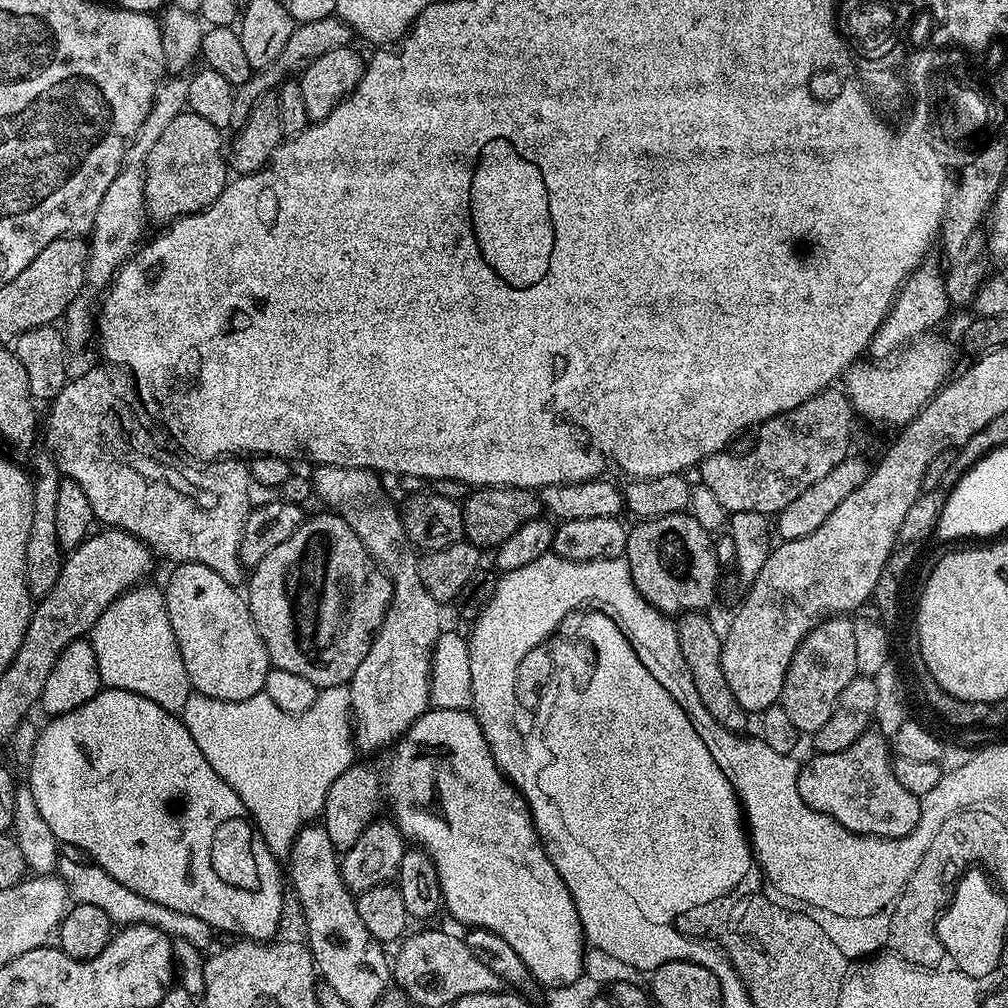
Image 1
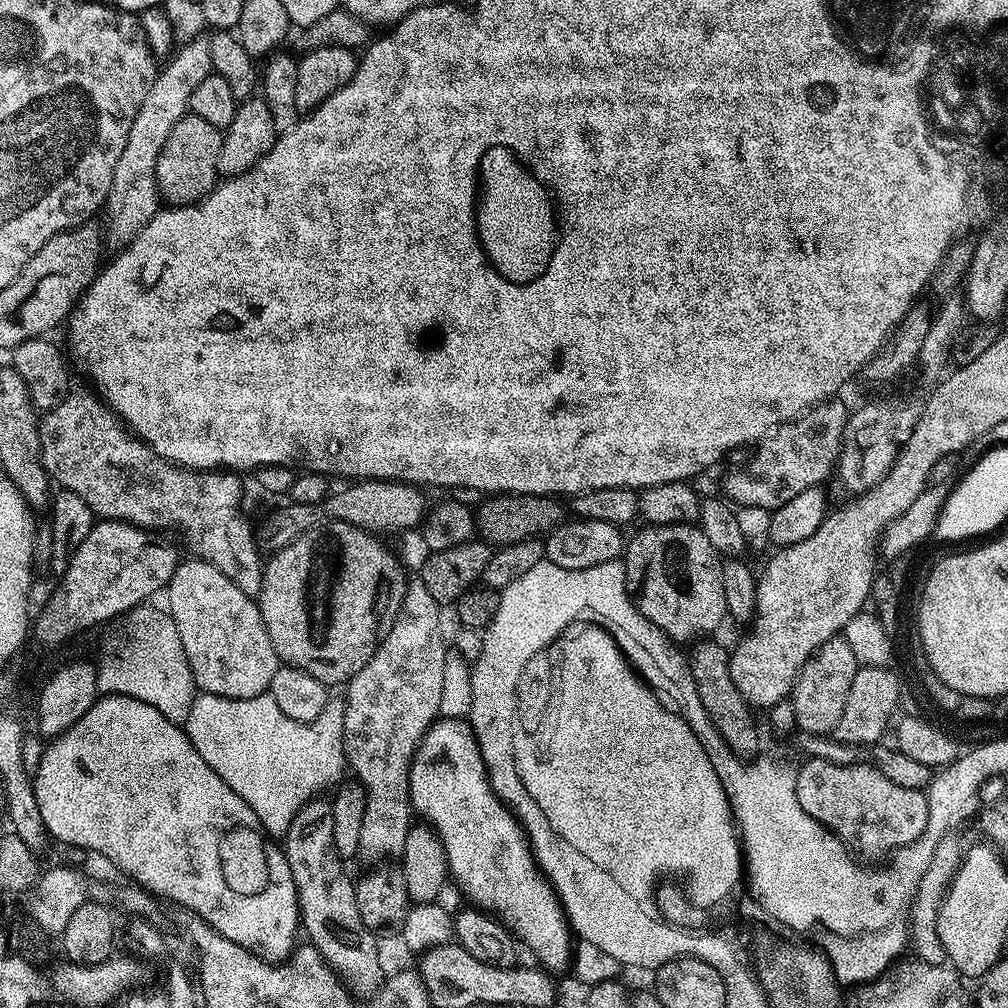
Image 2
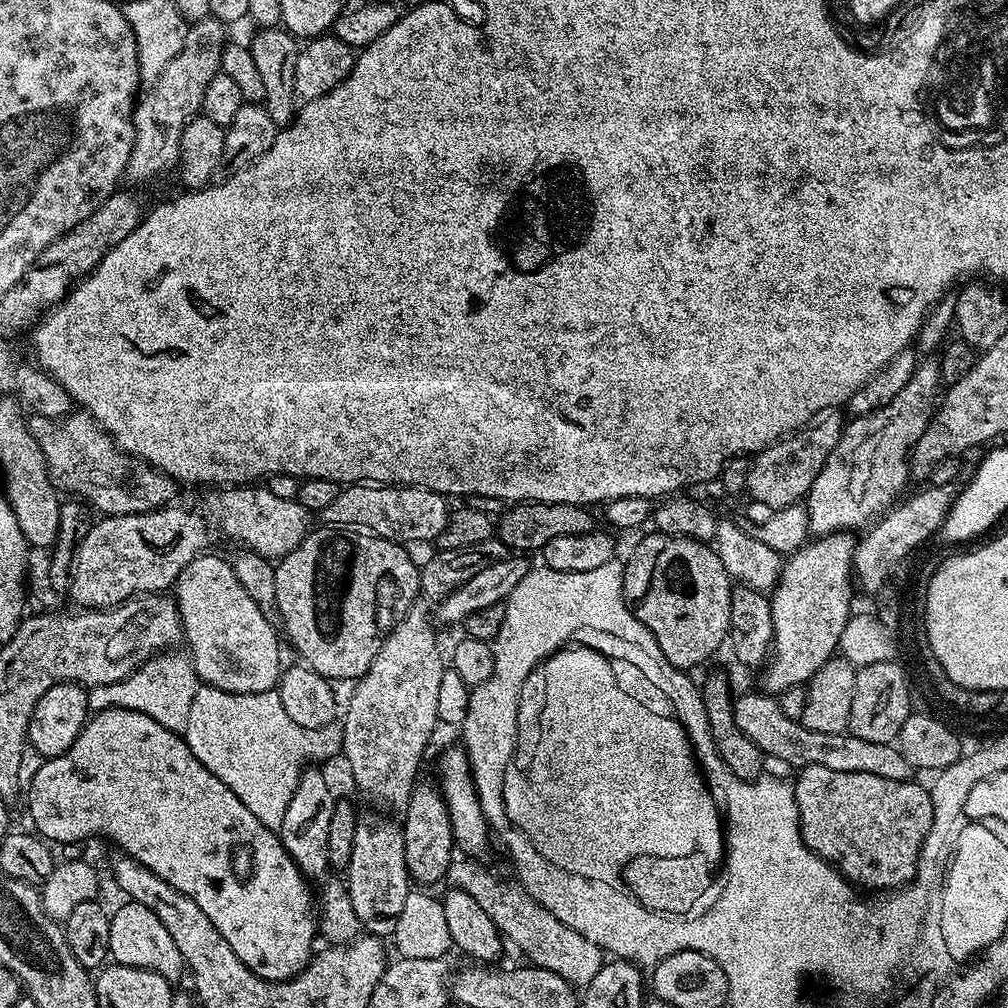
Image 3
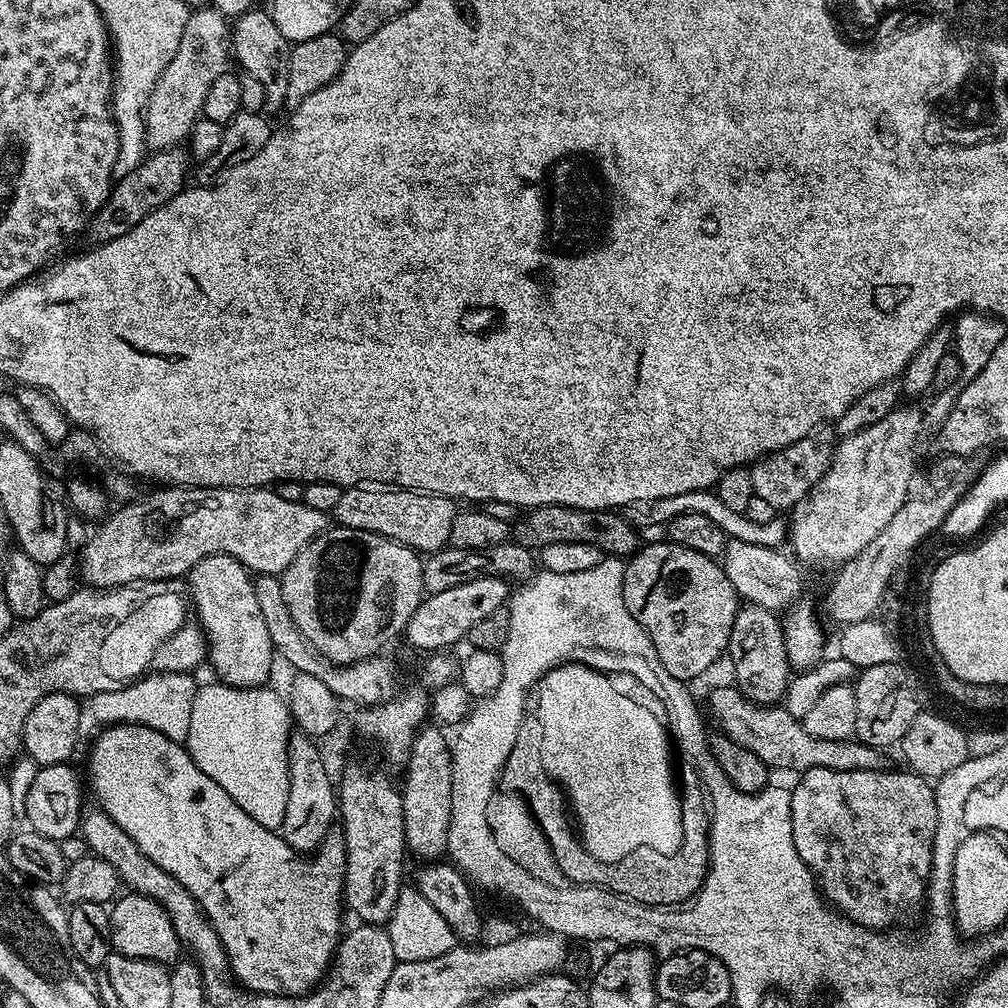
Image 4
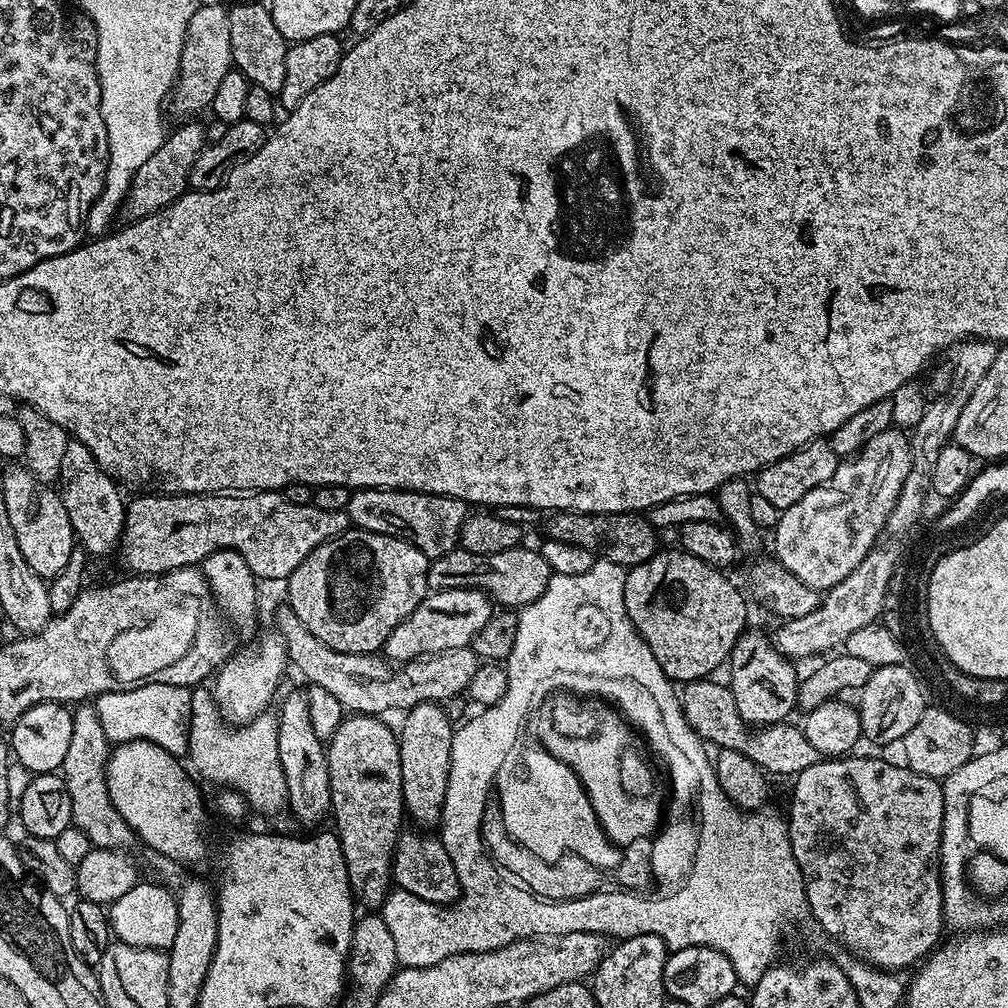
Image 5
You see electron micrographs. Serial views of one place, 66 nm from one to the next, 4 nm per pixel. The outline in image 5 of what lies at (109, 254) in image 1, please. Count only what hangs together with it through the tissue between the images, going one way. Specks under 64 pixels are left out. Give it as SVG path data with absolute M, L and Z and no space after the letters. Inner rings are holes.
M201 3L194 10L194 18L190 18L190 26L186 26L186 38L182 46L180 73L176 76L176 85L166 101L167 107L177 116L177 121L188 122L195 112L207 113L214 102L214 94L222 78L233 71L232 51L230 50L230 22L228 8L220 4Z

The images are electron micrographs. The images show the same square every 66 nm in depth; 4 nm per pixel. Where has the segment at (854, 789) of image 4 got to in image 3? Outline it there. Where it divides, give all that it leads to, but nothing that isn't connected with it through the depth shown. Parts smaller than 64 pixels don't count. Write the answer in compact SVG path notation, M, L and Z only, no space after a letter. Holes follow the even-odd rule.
M806 766L799 769L797 776L800 777L795 777L794 787L800 833L811 852L832 864L860 890L899 890L912 883L926 834L930 834L934 822L931 791L912 792L913 785L908 782L890 782L890 778L878 778L878 774L843 772L826 766Z

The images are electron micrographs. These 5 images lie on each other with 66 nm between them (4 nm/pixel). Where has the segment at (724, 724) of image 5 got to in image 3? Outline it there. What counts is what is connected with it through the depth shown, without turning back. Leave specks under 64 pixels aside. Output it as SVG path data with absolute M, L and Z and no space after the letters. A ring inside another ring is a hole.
M763 691L748 692L745 696L737 695L733 699L734 722L738 722L738 730L764 751L765 757L781 760L784 764L793 764L796 770L806 766L826 766L830 770L843 772L861 772L862 774L878 774L878 778L890 778L890 782L908 782L914 776L914 770L906 758L902 758L899 747L895 743L879 744L866 742L863 738L839 732L838 734L822 734L818 730L810 730L804 723L794 718L786 718L782 714L779 699L775 695Z

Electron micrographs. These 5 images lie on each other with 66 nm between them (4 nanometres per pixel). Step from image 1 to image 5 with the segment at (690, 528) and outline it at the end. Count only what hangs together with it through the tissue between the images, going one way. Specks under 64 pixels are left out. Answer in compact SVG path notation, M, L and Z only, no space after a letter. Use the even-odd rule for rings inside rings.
M673 546L669 552L658 550L650 559L641 564L635 564L632 568L627 569L628 577L626 578L626 590L624 591L624 605L626 606L626 614L630 618L632 625L636 627L636 633L641 636L646 642L646 646L650 646L650 650L654 654L654 658L658 662L658 666L662 666L662 670L673 682L691 682L694 680L702 680L713 675L712 672L720 663L722 665L729 659L731 652L734 650L735 643L746 629L748 623L748 604L745 593L735 588L730 581L727 580L725 573L719 568L710 566L706 562L702 562L702 558L694 558L694 554L685 552L679 547Z

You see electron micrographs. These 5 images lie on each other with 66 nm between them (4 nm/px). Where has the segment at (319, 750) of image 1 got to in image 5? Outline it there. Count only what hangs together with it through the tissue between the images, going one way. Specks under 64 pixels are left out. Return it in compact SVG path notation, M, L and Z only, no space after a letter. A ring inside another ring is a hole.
M207 687L192 688L192 717L188 731L187 759L212 784L243 796L255 812L276 812L288 803L286 774L278 758L278 722L276 716L261 714L247 724L233 726L220 715L215 695Z

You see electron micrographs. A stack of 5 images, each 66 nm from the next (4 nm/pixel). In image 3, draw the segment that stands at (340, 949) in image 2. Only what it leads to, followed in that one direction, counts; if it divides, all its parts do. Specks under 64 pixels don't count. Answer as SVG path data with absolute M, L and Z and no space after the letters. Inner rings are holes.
M305 770L300 776L298 786L294 790L294 798L290 798L290 806L286 806L286 818L282 818L282 826L278 829L279 843L284 845L288 857L300 869L300 873L309 881L320 883L318 892L318 932L324 936L329 945L341 946L361 935L358 914L354 914L354 906L350 906L350 894L345 881L340 880L330 871L328 862L328 831L330 822L336 813L337 797L332 797L332 788L320 770Z

